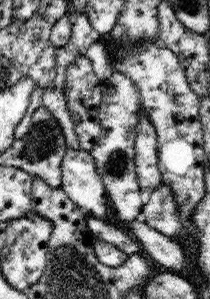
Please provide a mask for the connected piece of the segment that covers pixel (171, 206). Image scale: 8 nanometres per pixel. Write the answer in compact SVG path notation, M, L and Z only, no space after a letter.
M160 183L156 186L150 193L149 201L141 208L141 218L148 227L170 238L183 228L174 192L168 184Z

